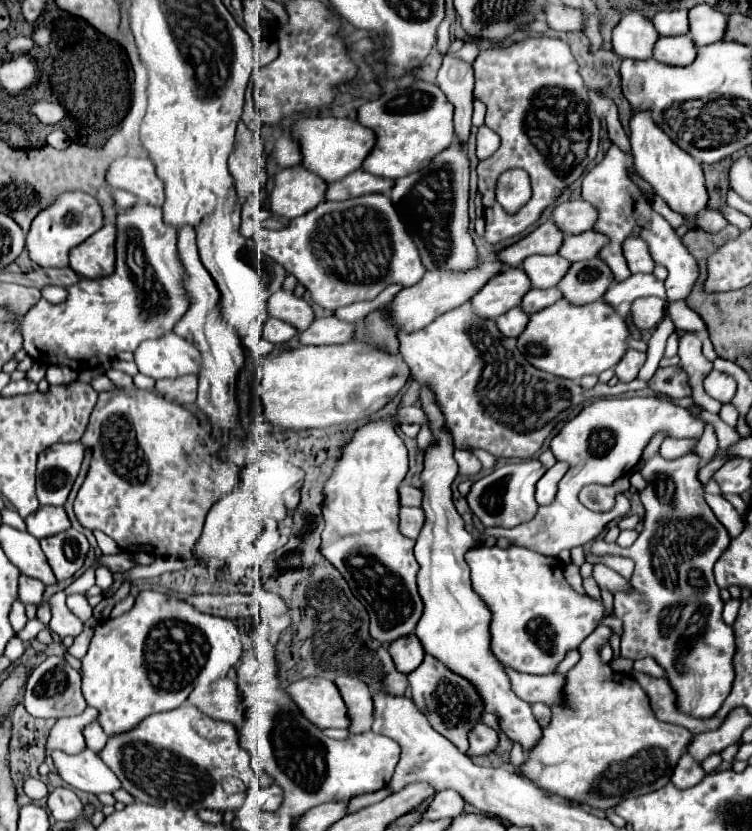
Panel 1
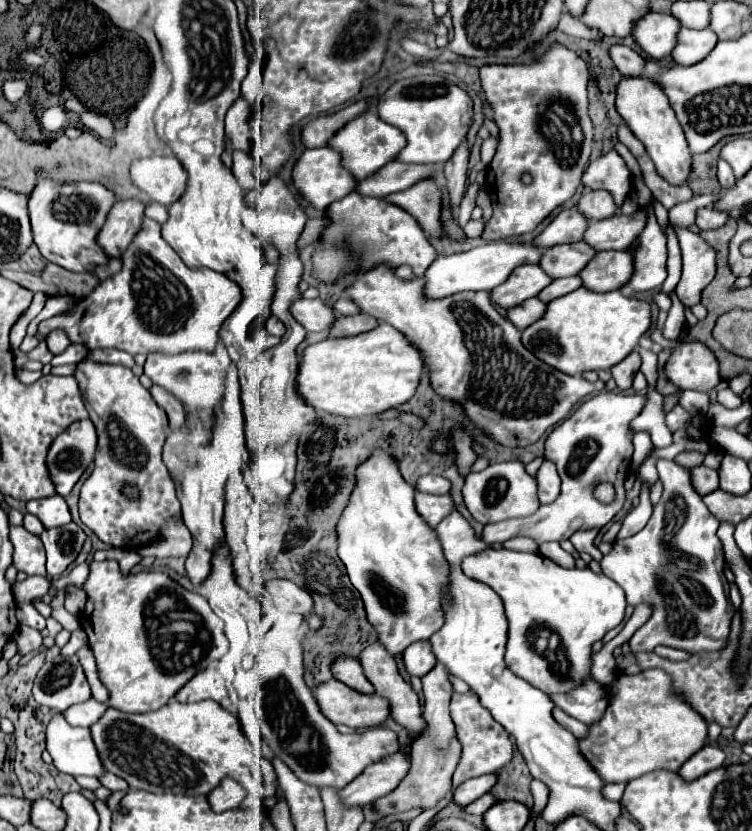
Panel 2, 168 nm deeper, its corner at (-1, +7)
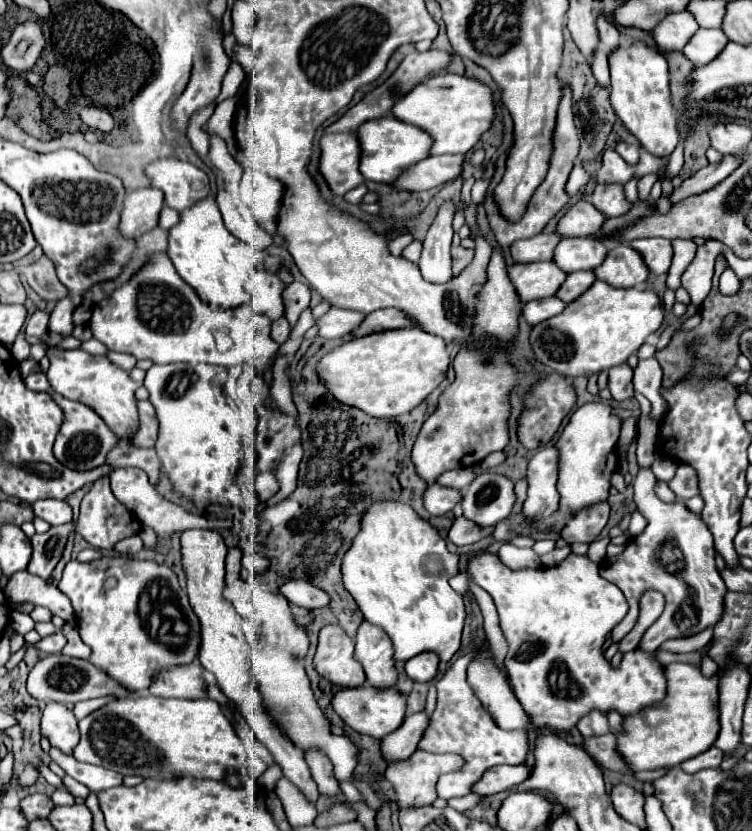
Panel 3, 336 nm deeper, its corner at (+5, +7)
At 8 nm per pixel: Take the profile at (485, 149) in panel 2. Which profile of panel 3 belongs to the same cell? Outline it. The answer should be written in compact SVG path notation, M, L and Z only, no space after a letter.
M486 178L476 180L471 190L471 198L474 204L479 204L484 200L485 193L489 187L490 181Z

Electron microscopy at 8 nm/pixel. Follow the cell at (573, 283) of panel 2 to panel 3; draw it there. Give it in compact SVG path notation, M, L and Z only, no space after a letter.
M573 272L569 274L569 278L565 280L565 284L559 288L557 298L561 298L563 302L573 302L577 300L583 292L589 290L589 286L597 280L595 272Z

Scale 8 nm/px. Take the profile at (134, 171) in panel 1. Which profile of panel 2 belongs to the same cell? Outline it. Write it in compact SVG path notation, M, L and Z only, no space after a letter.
M149 156L133 160L131 180L149 200L169 206L183 194L187 172L171 156Z

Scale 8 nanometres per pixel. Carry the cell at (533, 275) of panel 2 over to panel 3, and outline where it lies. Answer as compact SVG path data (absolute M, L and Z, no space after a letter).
M555 262L513 264L509 266L509 276L523 302L555 296L557 288L567 280L567 274Z

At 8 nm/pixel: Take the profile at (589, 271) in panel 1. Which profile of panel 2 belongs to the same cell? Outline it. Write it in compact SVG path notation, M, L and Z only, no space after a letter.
M609 250L597 252L591 258L591 264L579 272L583 286L591 292L611 292L619 290L629 278L633 270L633 254L627 250Z

